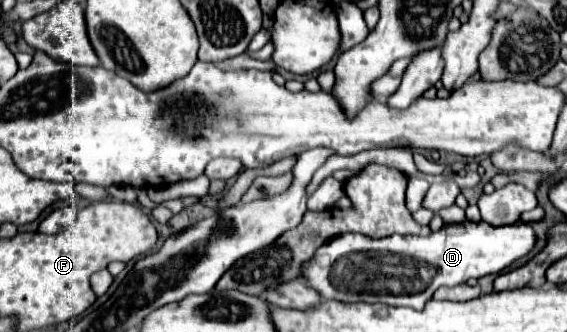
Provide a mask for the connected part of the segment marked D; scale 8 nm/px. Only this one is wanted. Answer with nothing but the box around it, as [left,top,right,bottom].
[305,222,535,310]

